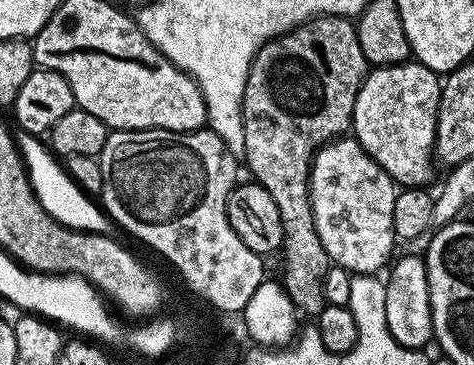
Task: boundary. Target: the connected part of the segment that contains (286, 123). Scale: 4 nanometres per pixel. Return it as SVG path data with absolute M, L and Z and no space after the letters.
M317 16L264 43L254 56L246 76L246 92L242 100L246 144L242 158L248 161L248 170L252 173L249 175L266 188L274 204L278 204L278 216L282 216L284 229L282 255L288 261L282 285L301 315L315 316L324 311L323 284L330 267L326 248L322 248L322 240L318 240L318 232L314 228L314 212L308 192L312 157L317 150L341 137L351 127L354 104L369 73L370 67L366 56L362 56L362 44L358 44L355 25L344 16Z

